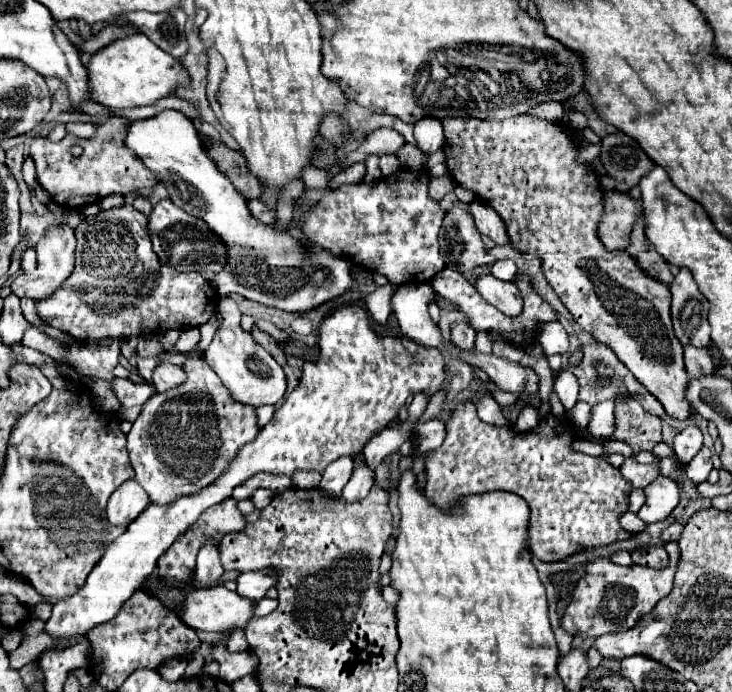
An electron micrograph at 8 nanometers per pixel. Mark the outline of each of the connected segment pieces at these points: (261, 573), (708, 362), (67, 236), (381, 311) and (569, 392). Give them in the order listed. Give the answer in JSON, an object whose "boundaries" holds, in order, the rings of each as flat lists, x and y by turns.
{"boundaries":[[[267,568,267,570,253,570,253,572,243,572,239,578,237,578,237,592,245,598,251,598,255,602,259,602,265,592,269,588,275,586,279,578,279,572,273,570,273,568]],[[685,346,685,368,687,368,689,378,699,378,703,374,711,374,713,360,711,360,707,348]],[[55,226,55,228,49,228,45,232,45,236,39,240,39,244,35,246,37,250,37,268,31,270,31,272,25,272,21,276,17,276,13,282,11,282,11,290,15,296,19,298,31,298,33,302,37,300,43,300,51,294,55,294,55,290,61,286,61,282,71,276,71,270,73,270,73,264,75,264,75,236,73,236,73,228,69,226]],[[385,284,385,286,379,286,375,292,371,292,367,298,365,298,365,306,369,310,369,314,379,322,379,324,385,324,389,314,391,314,391,294,395,294,399,286,397,284]],[[559,370,555,374,555,378,553,378,553,392,563,402,563,406,567,410,571,410,577,404,577,396,579,396,577,376,573,372,569,372,569,370]]]}

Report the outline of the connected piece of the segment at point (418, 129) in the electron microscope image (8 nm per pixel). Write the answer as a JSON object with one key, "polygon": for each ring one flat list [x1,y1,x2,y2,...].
{"polygon":[[421,118,415,122,415,142,425,154,433,154,443,148,443,124,435,118]]}

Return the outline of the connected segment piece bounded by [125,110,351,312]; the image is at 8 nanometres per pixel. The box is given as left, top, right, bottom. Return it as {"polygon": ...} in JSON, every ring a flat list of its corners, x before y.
{"polygon":[[163,110,153,118,127,120,125,146,133,150,159,178,159,184,167,188,175,206,187,214,203,218,209,228,231,248,231,252,243,252,241,262,225,266,221,274,213,276,211,286,215,286,219,296,239,294,285,312,305,312,351,288,351,264,345,258,335,256,317,244,307,246,293,240,285,232,277,234,271,230,271,226,261,224,251,216,247,210,247,200,207,158,199,132,183,112]]}

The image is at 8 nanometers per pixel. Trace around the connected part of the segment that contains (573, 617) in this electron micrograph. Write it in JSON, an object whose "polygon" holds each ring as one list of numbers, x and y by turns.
{"polygon":[[675,542,667,544,669,552,669,566,657,570,649,566,619,566,609,558,595,558,587,562,587,576,583,576,571,592,571,602,565,608,559,624,571,636,589,636,599,638,603,634,617,634,623,630,631,630,635,622,649,614,653,606,665,598,673,588,673,578,679,562,679,548]]}

